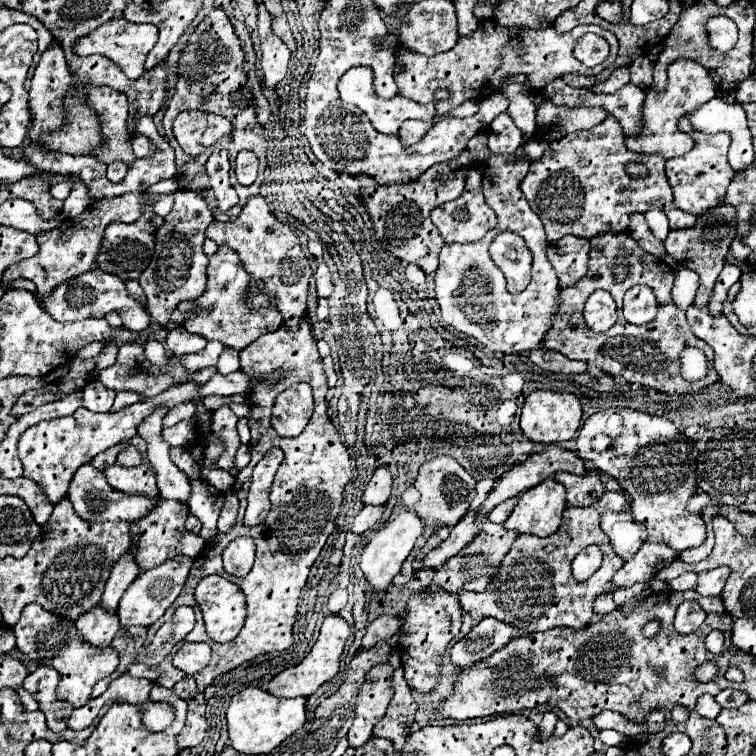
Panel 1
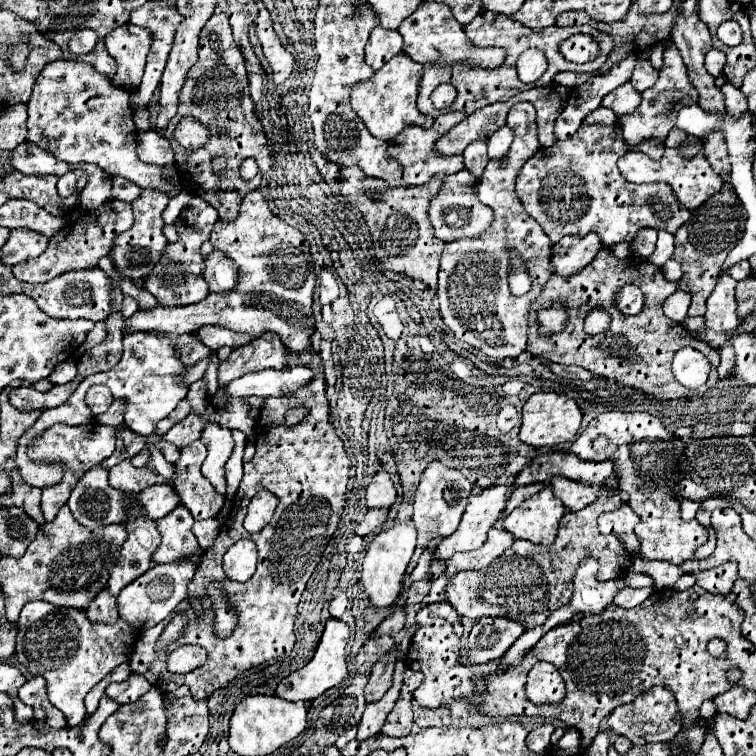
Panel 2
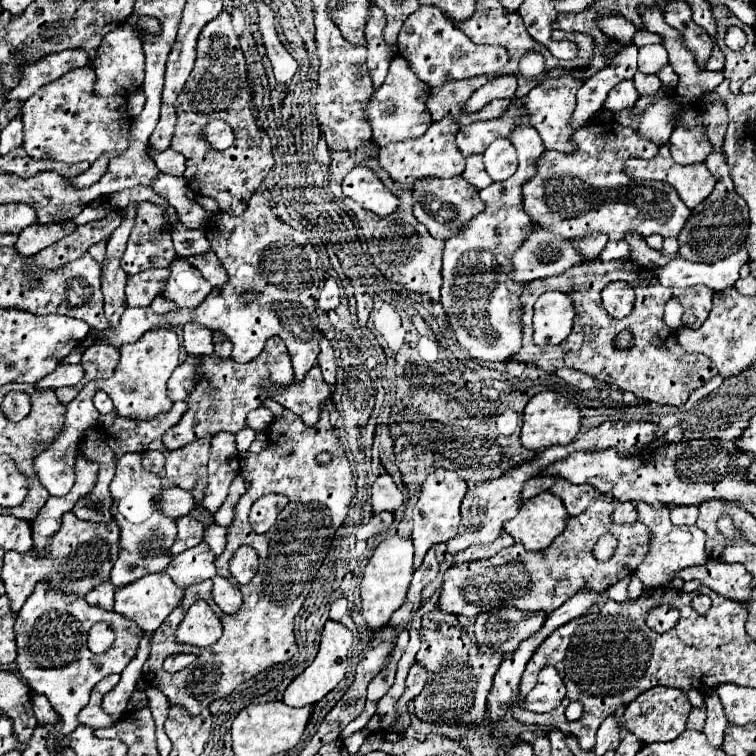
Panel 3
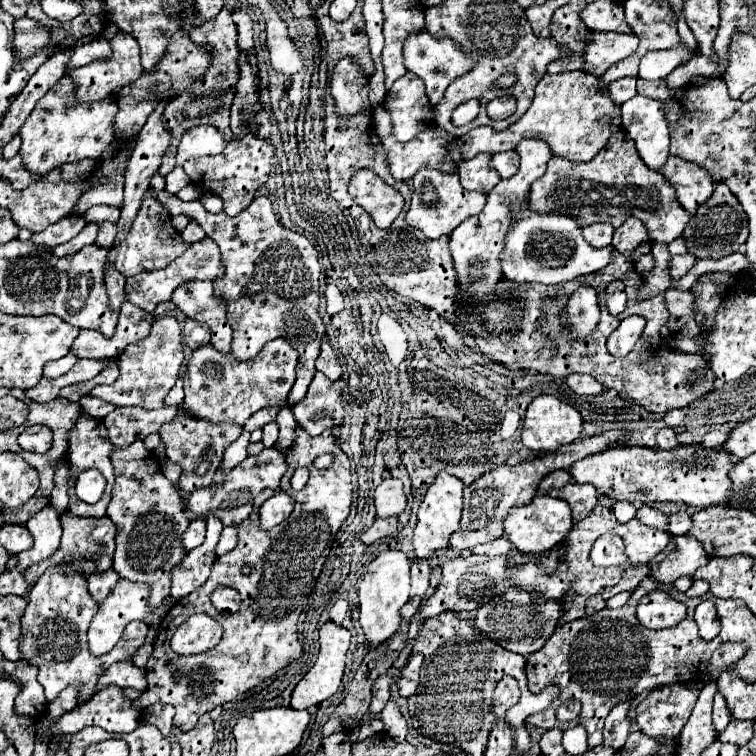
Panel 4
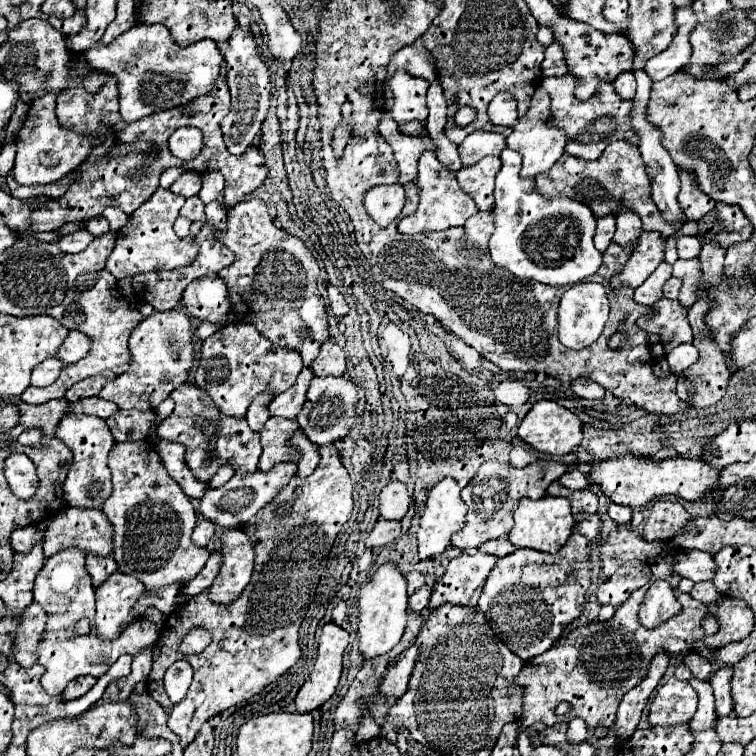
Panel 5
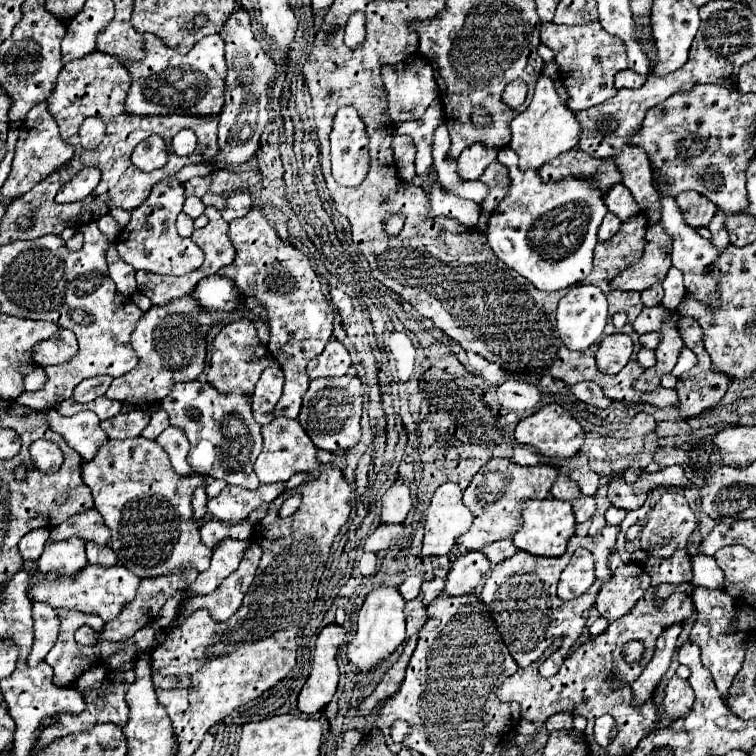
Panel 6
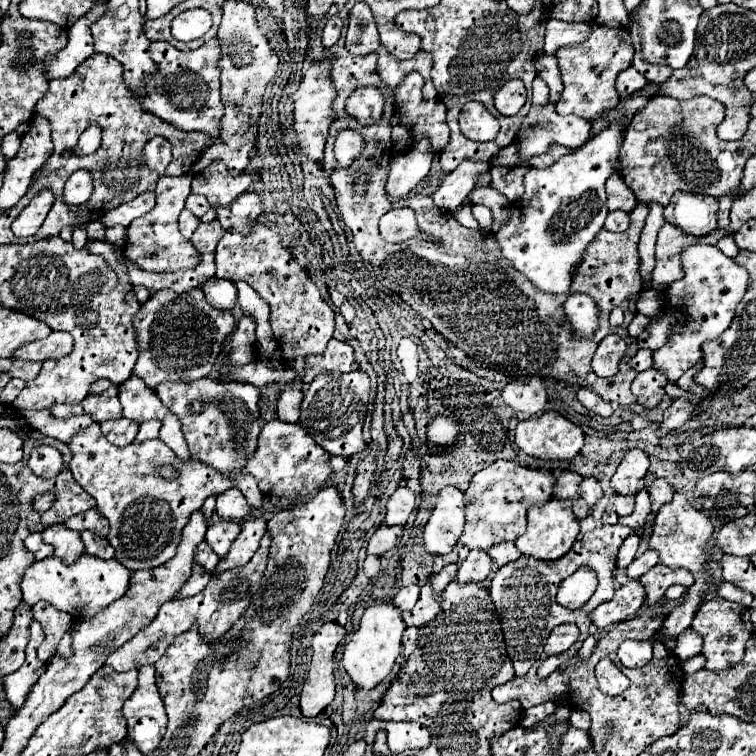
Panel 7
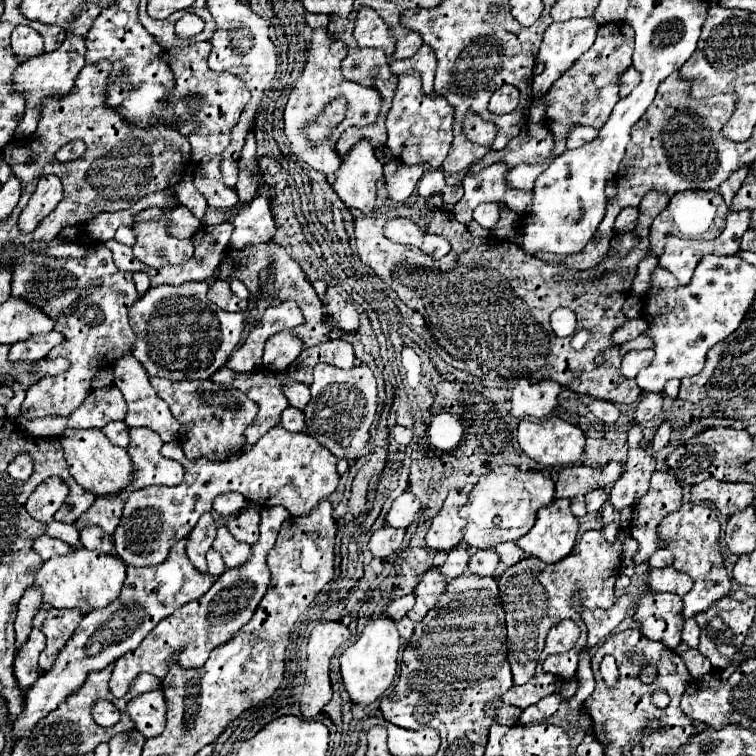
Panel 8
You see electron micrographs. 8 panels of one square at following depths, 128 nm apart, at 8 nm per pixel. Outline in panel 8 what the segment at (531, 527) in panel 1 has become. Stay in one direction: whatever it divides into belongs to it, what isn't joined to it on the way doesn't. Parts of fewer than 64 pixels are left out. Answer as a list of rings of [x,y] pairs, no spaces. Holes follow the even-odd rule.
[[[554,500],[538,510],[536,524],[516,544],[530,556],[554,564],[566,558],[576,542],[578,520],[570,512],[568,500]]]

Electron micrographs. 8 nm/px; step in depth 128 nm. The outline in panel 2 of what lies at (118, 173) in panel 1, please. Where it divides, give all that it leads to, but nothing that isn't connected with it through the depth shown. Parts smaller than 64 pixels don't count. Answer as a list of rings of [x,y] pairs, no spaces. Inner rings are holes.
[[[112,178],[112,196],[116,200],[134,202],[140,198],[140,194],[142,194],[142,188],[136,186],[134,182],[128,182],[126,178]]]

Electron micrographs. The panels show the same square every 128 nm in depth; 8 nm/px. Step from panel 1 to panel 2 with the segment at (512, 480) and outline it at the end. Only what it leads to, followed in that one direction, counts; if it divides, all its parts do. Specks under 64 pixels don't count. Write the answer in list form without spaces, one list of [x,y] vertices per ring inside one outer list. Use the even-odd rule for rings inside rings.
[[[548,452],[540,454],[526,466],[518,476],[514,486],[526,486],[534,482],[550,482],[552,476],[564,476],[576,482],[618,488],[618,480],[614,474],[614,464],[610,460],[604,462],[586,462],[570,452]]]

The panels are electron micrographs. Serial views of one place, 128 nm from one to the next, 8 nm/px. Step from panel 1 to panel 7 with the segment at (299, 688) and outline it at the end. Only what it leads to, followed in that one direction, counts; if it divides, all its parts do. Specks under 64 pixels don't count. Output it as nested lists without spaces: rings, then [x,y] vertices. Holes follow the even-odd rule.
[[[336,622],[324,624],[314,634],[310,672],[300,694],[302,716],[314,718],[334,700],[334,692],[336,692],[334,674],[332,674],[334,650],[344,638],[346,638],[346,630]]]

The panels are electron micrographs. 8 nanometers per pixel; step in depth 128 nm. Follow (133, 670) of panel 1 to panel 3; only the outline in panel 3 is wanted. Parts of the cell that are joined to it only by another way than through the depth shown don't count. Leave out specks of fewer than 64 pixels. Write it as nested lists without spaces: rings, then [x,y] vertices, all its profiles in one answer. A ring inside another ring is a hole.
[[[268,400],[268,402],[264,402],[264,406],[272,410],[276,420],[280,420],[282,412],[284,412],[286,436],[272,436],[266,440],[266,446],[260,454],[244,454],[242,456],[242,460],[240,460],[242,472],[240,474],[248,474],[248,478],[252,478],[252,486],[248,488],[248,494],[244,494],[244,498],[240,498],[240,502],[236,506],[236,518],[234,518],[232,526],[228,526],[226,550],[216,558],[218,576],[234,582],[234,578],[228,570],[228,562],[234,556],[234,552],[244,544],[248,544],[256,550],[256,554],[260,558],[260,566],[258,566],[254,580],[246,586],[234,582],[244,596],[244,604],[236,614],[224,614],[212,602],[212,596],[210,596],[212,580],[204,580],[202,584],[190,586],[184,592],[180,606],[176,606],[172,610],[172,614],[152,634],[150,658],[144,664],[142,678],[146,676],[148,686],[158,688],[168,698],[170,704],[178,704],[178,706],[186,708],[186,712],[190,716],[198,716],[214,700],[228,696],[238,684],[254,678],[258,672],[270,668],[274,664],[288,662],[296,654],[292,622],[304,604],[304,602],[300,602],[300,598],[304,598],[304,594],[310,592],[308,574],[316,574],[318,572],[316,566],[320,566],[320,562],[324,562],[330,542],[334,538],[334,532],[344,522],[344,518],[348,514],[350,500],[352,500],[350,462],[344,454],[342,442],[334,436],[334,430],[328,422],[328,410],[324,410],[324,414],[320,414],[320,422],[316,428],[308,428],[300,422],[300,418],[296,418],[296,414],[292,414],[290,410],[284,410],[276,400]],[[320,452],[330,452],[334,456],[332,462],[318,464],[316,456]],[[272,492],[282,492],[284,496],[288,496],[290,502],[268,532],[256,534],[256,532],[252,532],[250,522],[248,522],[250,504],[254,504],[260,496],[272,494]],[[196,600],[208,602],[224,626],[222,638],[218,640],[218,644],[214,644],[210,648],[178,644],[172,638],[174,630],[178,628],[178,622],[184,618],[190,604],[194,604]],[[180,652],[196,654],[198,658],[194,664],[186,666],[184,670],[180,670],[176,674],[168,674],[162,668],[162,662],[168,656],[180,654]]]

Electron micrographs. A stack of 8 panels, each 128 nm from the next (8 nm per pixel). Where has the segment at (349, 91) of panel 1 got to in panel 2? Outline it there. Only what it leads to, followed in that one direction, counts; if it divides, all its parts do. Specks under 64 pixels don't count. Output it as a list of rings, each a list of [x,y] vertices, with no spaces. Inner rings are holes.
[[[398,54],[392,58],[382,70],[374,72],[374,76],[368,82],[362,82],[360,86],[354,86],[352,90],[352,108],[360,116],[360,120],[366,124],[372,136],[380,140],[392,140],[396,134],[400,134],[408,126],[422,126],[430,128],[434,118],[422,114],[416,108],[416,98],[420,92],[420,74],[424,72],[424,66],[412,62],[406,54]]]

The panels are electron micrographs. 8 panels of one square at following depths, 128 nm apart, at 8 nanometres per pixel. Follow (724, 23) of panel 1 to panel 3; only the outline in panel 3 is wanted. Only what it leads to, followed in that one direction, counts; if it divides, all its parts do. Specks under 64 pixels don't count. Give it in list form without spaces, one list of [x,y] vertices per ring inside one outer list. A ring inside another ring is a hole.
[[[740,28],[728,30],[728,34],[726,34],[726,44],[728,44],[728,48],[740,50],[740,48],[744,46],[744,42],[746,42],[746,34],[744,34]]]

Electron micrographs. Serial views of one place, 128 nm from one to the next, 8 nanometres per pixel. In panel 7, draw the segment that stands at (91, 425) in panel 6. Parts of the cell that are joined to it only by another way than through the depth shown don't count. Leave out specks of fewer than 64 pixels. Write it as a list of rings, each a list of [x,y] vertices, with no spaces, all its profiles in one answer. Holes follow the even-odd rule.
[[[38,410],[38,412],[24,412],[26,416],[26,422],[40,430],[44,436],[52,436],[52,438],[58,438],[60,442],[70,442],[70,438],[92,424],[92,418],[88,416],[72,416],[68,420],[62,420],[62,418],[54,418],[50,414],[50,410]]]

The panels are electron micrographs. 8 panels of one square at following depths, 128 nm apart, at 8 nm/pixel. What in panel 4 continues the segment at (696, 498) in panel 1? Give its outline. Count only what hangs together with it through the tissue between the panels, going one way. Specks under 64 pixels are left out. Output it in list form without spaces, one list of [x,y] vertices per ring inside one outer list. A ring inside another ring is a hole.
[[[678,512],[678,514],[672,514],[670,516],[670,526],[668,526],[668,532],[670,534],[686,534],[688,532],[688,526],[690,526],[690,514],[686,514],[686,512]]]

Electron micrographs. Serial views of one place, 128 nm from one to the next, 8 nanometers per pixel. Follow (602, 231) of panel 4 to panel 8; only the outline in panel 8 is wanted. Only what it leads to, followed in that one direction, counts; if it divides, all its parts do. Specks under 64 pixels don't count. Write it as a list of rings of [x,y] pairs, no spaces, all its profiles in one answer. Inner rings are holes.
[[[624,208],[616,218],[616,232],[630,232],[638,224],[638,208]]]

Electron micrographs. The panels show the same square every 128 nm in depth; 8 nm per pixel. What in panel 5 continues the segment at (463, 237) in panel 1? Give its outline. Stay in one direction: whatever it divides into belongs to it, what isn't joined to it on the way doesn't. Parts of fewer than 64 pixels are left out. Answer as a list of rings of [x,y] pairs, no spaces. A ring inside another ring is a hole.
[[[424,150],[424,154],[418,160],[418,178],[416,184],[420,188],[420,204],[418,210],[398,222],[398,230],[402,234],[420,234],[420,232],[434,232],[434,230],[446,230],[452,226],[464,226],[464,222],[474,216],[476,204],[472,202],[472,196],[468,196],[458,182],[440,166],[436,160],[436,154],[432,150]]]

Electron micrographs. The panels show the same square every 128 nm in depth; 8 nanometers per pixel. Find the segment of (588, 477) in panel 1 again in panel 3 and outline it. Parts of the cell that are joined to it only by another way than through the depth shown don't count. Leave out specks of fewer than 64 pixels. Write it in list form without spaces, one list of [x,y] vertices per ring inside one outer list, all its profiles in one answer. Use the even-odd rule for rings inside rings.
[[[562,478],[556,480],[556,484],[550,488],[550,492],[564,502],[570,516],[582,514],[590,506],[590,502],[594,500],[594,494],[596,494],[596,490],[590,484],[576,486],[576,484],[570,484],[568,480],[562,480]]]

